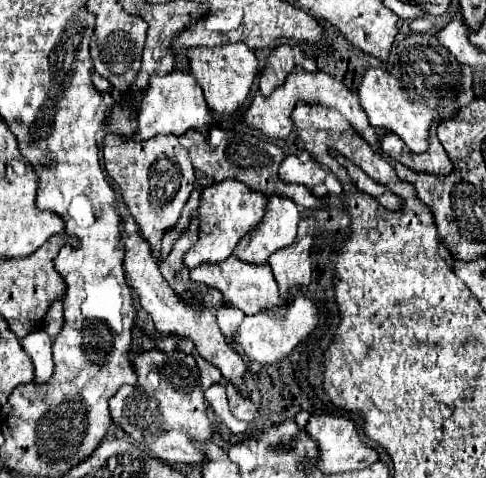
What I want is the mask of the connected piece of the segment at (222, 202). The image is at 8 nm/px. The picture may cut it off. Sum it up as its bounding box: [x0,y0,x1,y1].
[185,180,267,268]

